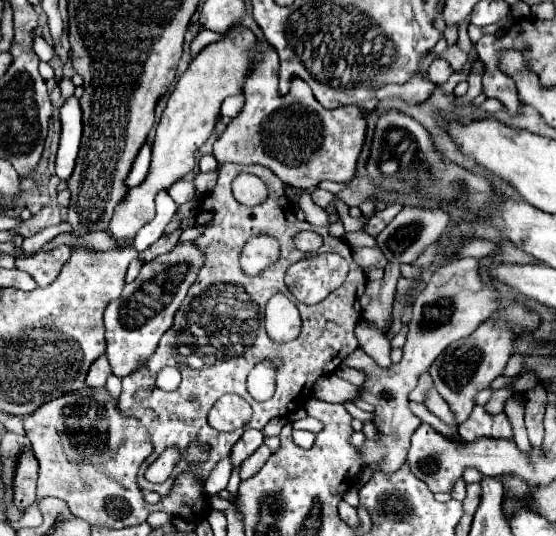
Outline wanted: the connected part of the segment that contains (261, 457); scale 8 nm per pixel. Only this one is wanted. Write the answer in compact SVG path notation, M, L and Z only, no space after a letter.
M261 445L247 461L243 461L243 465L241 465L241 479L249 479L251 475L255 475L263 465L265 465L265 461L271 457L271 449L267 447L267 445Z

